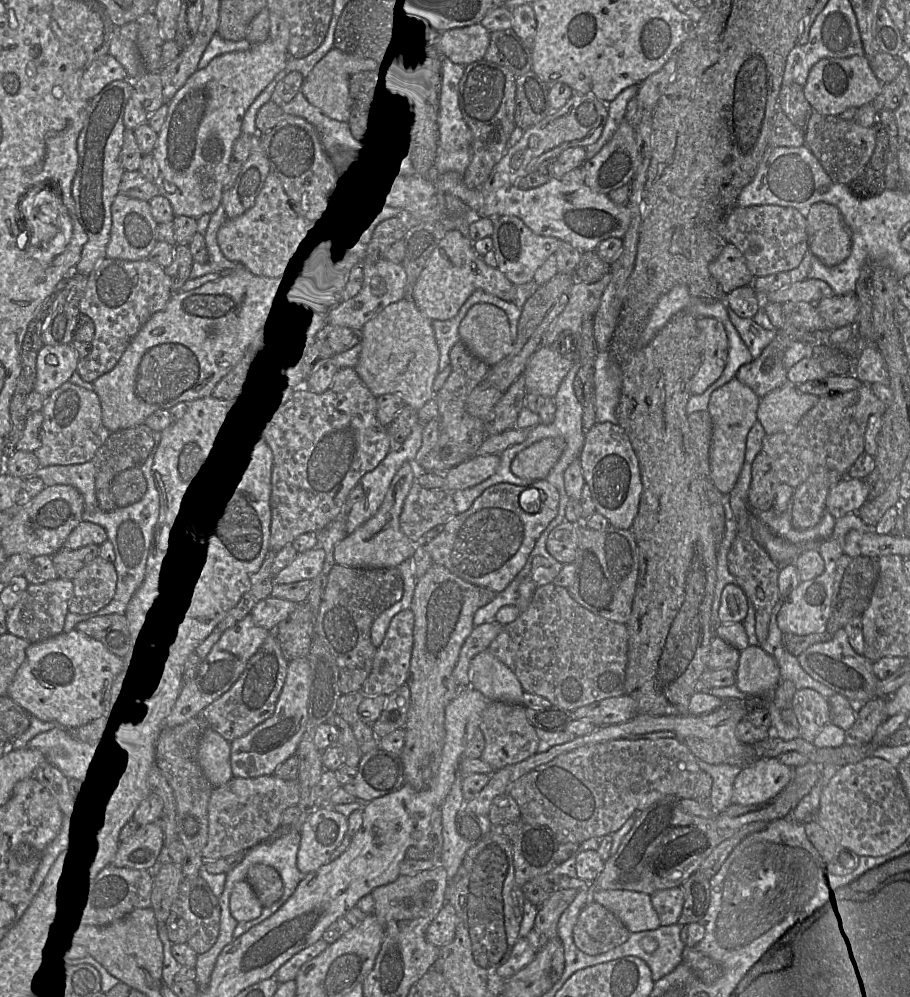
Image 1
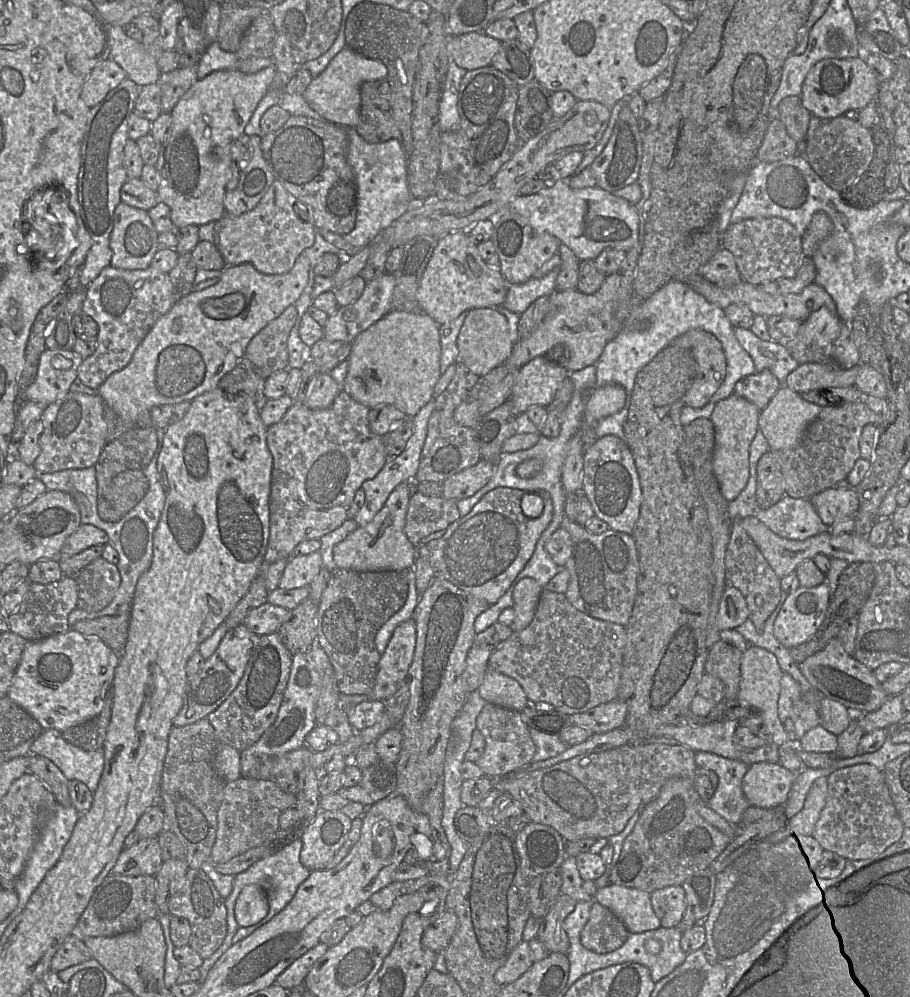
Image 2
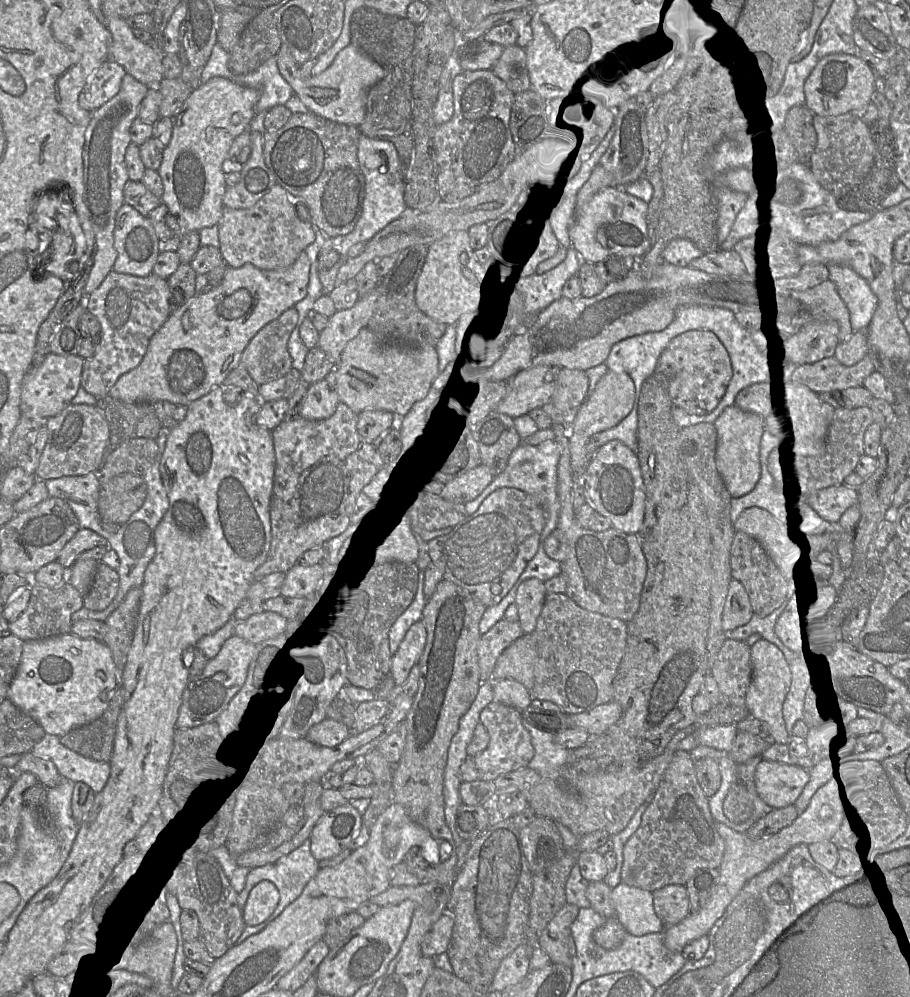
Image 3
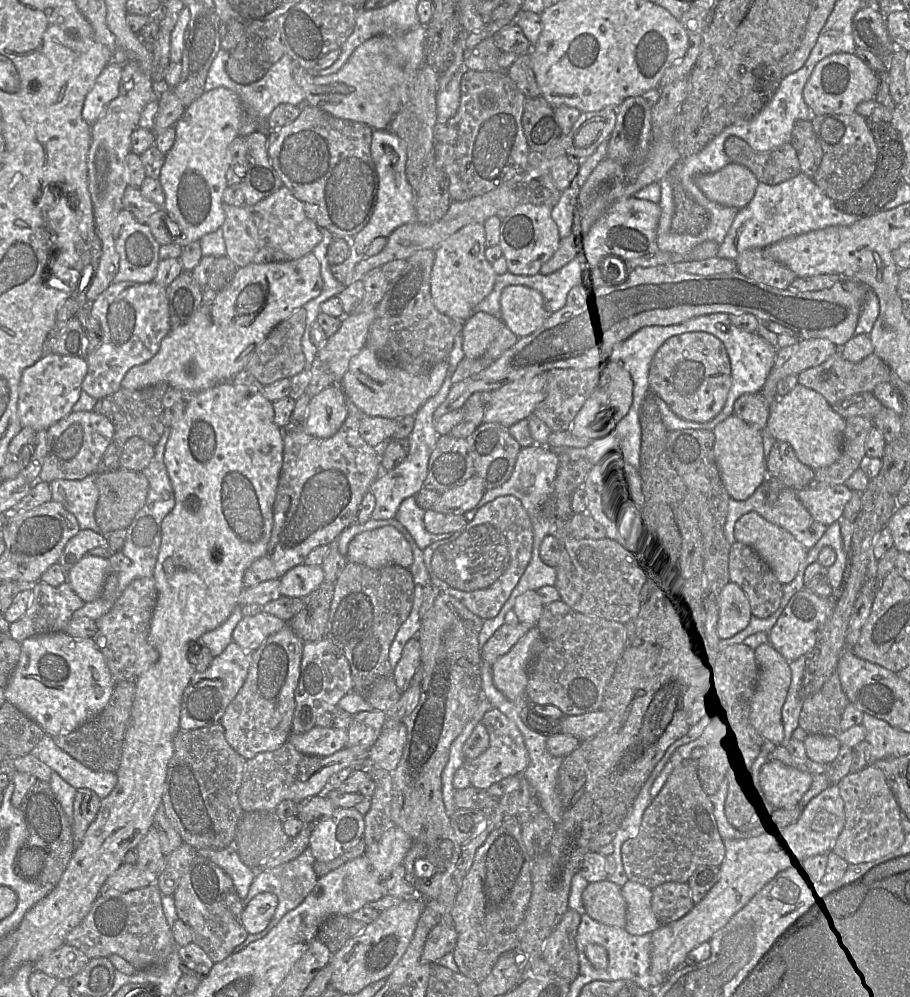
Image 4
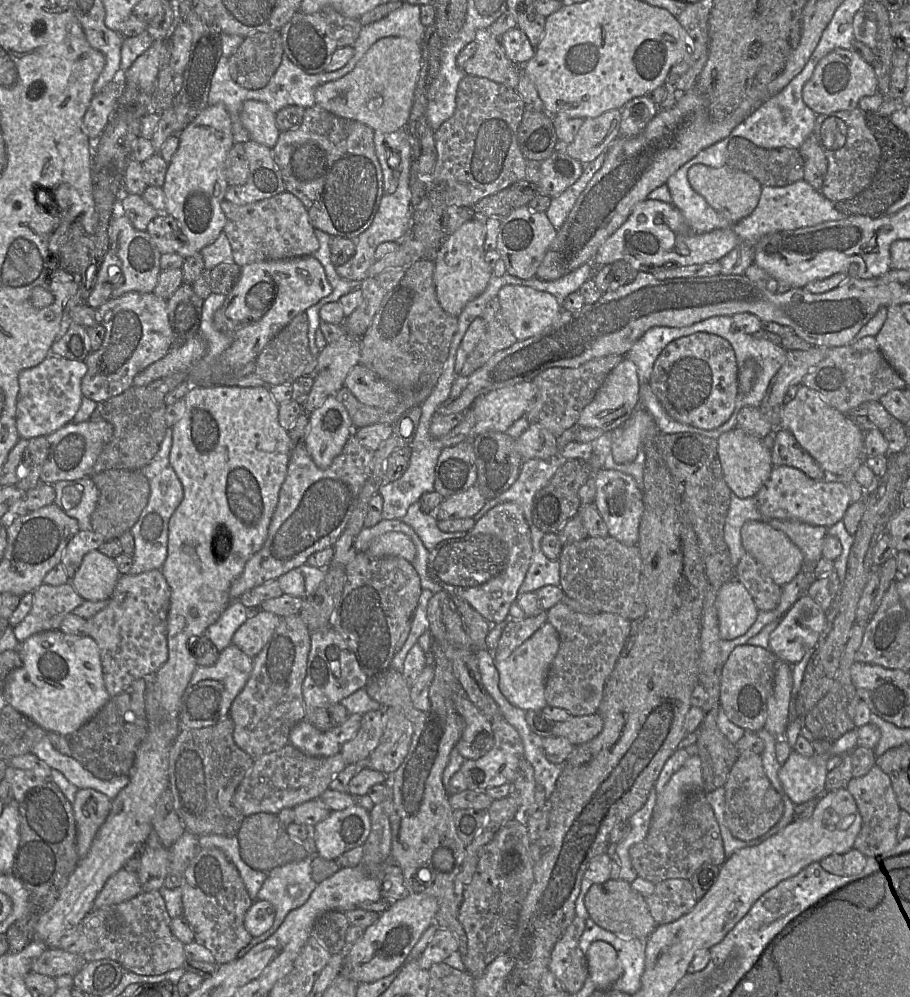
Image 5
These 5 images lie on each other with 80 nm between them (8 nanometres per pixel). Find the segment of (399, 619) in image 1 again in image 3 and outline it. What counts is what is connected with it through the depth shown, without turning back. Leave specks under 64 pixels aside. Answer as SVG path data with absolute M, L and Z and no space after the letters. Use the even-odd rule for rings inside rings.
M418 621L409 628L397 652L391 658L389 675L398 688L404 685L412 667L418 664L425 643L426 630L423 623Z

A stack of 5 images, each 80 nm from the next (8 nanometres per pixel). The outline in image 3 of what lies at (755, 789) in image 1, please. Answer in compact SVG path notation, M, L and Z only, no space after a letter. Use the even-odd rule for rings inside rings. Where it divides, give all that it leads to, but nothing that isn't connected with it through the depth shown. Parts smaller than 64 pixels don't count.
M761 760L754 778L760 798L771 808L779 809L794 805L810 775L807 769L798 765Z

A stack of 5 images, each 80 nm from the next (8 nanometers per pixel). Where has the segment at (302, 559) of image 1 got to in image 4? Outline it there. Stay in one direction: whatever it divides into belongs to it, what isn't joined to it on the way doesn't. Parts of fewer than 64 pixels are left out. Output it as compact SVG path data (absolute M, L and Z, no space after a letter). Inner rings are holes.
M298 564L280 577L280 594L304 598L324 581L321 565Z

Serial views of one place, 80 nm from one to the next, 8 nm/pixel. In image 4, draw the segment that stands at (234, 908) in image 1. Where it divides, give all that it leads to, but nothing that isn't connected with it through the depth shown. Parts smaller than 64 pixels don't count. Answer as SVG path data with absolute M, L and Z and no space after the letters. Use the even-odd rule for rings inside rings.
M263 892L256 895L244 907L242 923L249 934L263 931L270 923L278 905L275 894Z

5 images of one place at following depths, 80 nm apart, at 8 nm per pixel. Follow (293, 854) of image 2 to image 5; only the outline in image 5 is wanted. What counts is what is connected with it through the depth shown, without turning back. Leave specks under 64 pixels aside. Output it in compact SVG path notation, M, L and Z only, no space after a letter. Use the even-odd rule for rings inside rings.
M315 855L276 867L267 873L267 878L257 894L257 900L269 901L275 909L272 926L262 935L252 937L250 943L238 952L243 957L255 945L267 940L282 924L292 910L307 902L317 883L311 876L311 862Z

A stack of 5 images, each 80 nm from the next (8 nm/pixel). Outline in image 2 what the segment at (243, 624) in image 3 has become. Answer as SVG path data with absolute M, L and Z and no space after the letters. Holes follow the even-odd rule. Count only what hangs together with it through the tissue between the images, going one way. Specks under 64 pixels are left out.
M265 602L249 611L243 624L258 636L277 632L278 628L290 616L290 610Z

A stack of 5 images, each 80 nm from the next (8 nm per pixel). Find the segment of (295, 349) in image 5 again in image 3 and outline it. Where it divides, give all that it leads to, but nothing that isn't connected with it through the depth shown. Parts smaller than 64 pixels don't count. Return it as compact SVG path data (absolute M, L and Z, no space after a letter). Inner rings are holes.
M292 307L265 325L249 342L241 364L260 386L285 377L293 368L288 340L298 322L298 312Z

